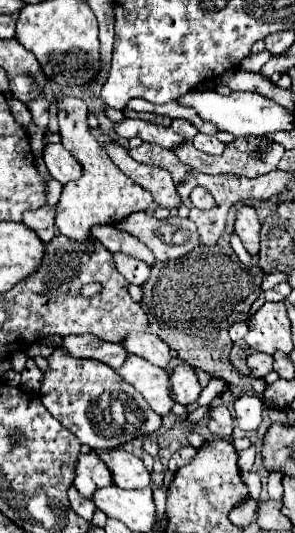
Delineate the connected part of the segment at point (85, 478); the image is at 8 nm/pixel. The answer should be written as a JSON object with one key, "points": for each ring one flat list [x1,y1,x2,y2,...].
{"points":[[91,451,89,455,81,455,73,485,83,497,91,497,97,489,113,485,113,475,109,473,109,467,97,457,97,453]]}

